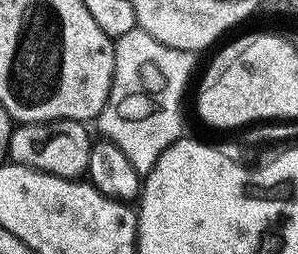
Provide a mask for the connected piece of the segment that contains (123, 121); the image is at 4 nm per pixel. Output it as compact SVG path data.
M135 29L131 33L123 33L123 37L115 40L115 69L113 70L113 84L109 96L99 116L101 131L106 140L119 149L123 149L123 157L131 161L138 175L144 177L159 161L161 154L172 145L175 140L182 138L181 131L181 98L185 95L185 86L189 83L189 74L193 71L194 52L171 49L146 31Z

